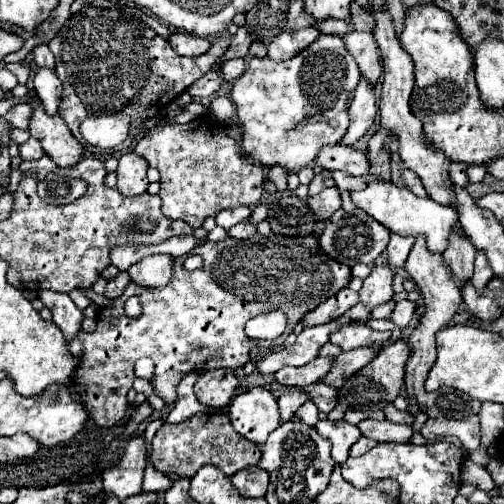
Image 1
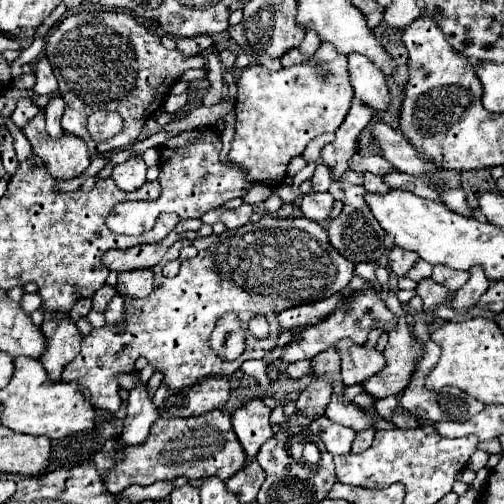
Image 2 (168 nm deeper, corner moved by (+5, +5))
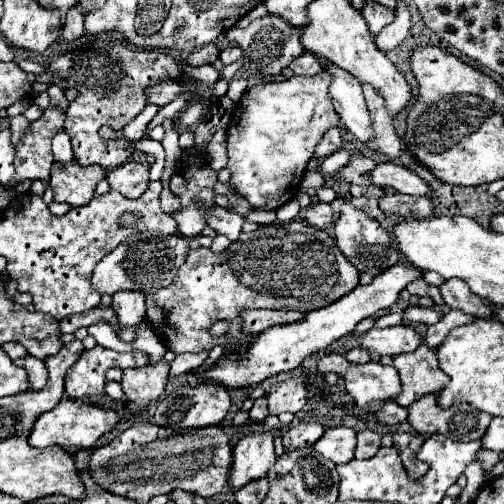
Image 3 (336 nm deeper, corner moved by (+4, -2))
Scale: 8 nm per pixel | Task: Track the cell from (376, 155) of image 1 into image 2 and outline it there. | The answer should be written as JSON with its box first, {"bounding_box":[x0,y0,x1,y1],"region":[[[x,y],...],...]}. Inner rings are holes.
{"bounding_box":[363,174,389,192],"region":[[[365,174],[363,186],[367,188],[367,192],[389,192],[389,186],[383,182],[383,178],[375,174]]]}

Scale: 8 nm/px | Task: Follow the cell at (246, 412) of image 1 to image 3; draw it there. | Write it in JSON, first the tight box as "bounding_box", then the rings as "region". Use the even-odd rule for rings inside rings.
{"bounding_box":[230,431,274,491],"region":[[[270,431],[244,435],[234,447],[234,463],[230,473],[232,491],[236,491],[252,479],[264,477],[274,459],[274,437]]]}

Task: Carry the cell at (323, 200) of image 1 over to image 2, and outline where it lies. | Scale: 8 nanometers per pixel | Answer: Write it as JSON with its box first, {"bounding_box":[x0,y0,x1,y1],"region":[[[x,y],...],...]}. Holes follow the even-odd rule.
{"bounding_box":[301,192,333,222],"region":[[[309,192],[301,198],[301,210],[303,216],[315,222],[321,222],[329,218],[333,206],[333,196],[329,192]]]}

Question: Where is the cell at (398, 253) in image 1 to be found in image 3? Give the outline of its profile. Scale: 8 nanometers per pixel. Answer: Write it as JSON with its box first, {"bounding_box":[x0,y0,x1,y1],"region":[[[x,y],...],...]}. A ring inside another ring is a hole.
{"bounding_box":[406,277,444,305],"region":[[[418,277],[416,281],[412,281],[408,287],[406,287],[412,295],[418,295],[418,297],[424,297],[424,295],[430,295],[432,299],[434,299],[434,303],[436,305],[444,305],[444,301],[442,301],[442,295],[440,295],[440,291],[438,291],[438,287],[432,287],[432,285],[428,285],[422,277]]]}

